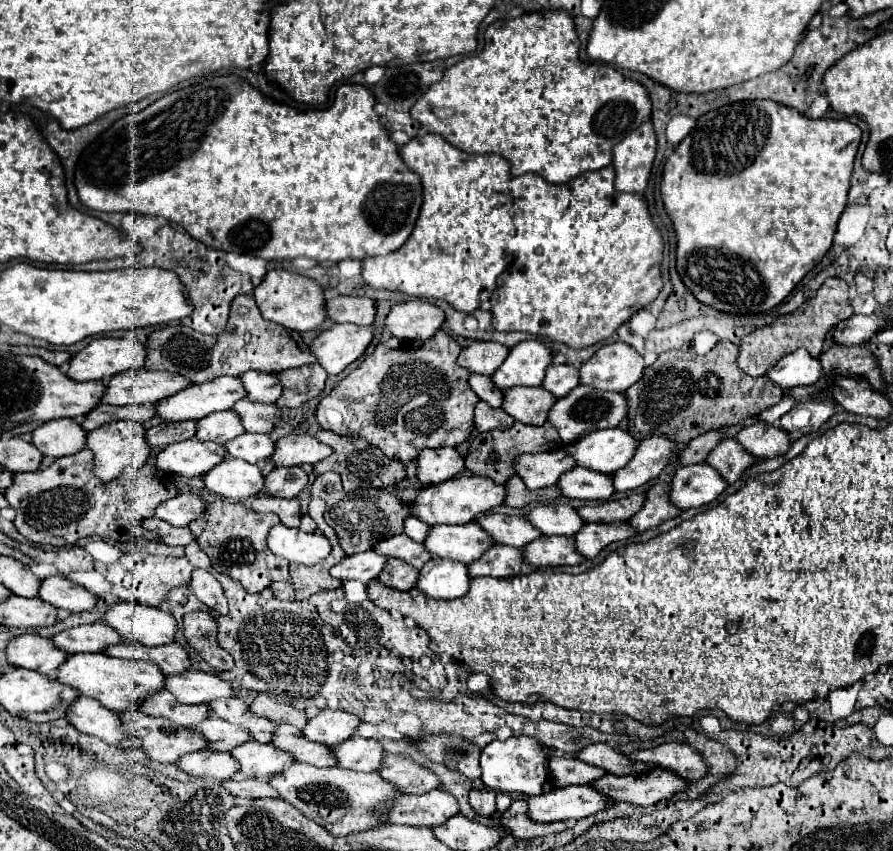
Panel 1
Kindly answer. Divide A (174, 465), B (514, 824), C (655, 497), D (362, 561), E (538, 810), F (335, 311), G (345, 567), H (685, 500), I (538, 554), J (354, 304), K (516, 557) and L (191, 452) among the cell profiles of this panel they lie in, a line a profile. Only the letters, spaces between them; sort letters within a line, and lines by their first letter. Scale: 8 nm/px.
A L
B
C
D G
E
F J
H
I
K

